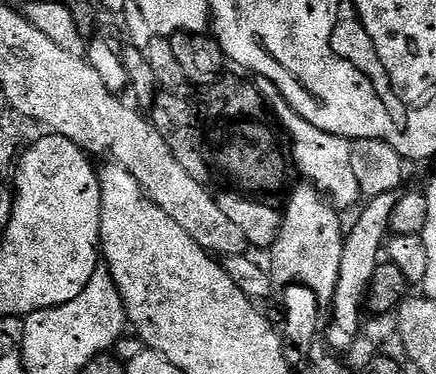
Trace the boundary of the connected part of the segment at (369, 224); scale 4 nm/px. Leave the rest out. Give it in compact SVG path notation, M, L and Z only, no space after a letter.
M398 190L368 200L365 205L367 207L362 211L352 229L350 227L344 238L341 271L338 274L329 317L333 324L330 325L327 339L325 339L326 344L334 352L342 353L341 351L349 350L354 345L358 335L360 338L363 327L361 313L363 314L365 307L368 285L372 281L373 273L380 265L381 256L390 234L392 213L395 211L396 205L400 203L402 196L402 192Z

